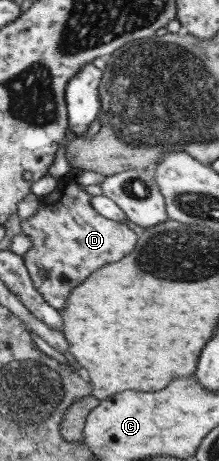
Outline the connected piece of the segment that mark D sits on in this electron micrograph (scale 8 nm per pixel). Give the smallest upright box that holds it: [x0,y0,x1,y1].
[21,177,138,311]

